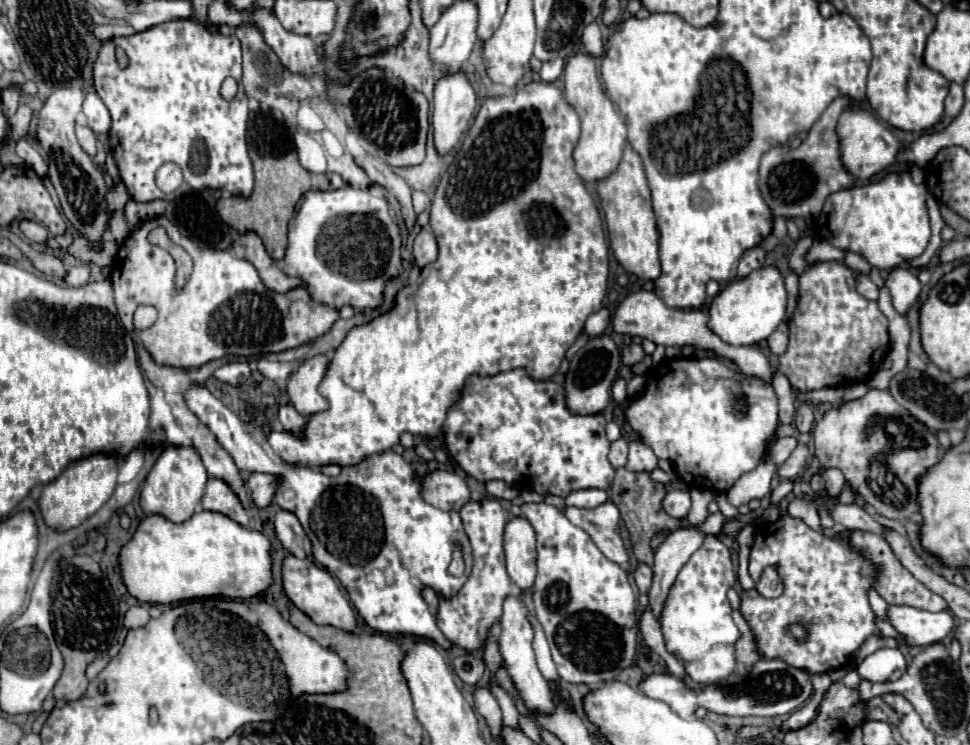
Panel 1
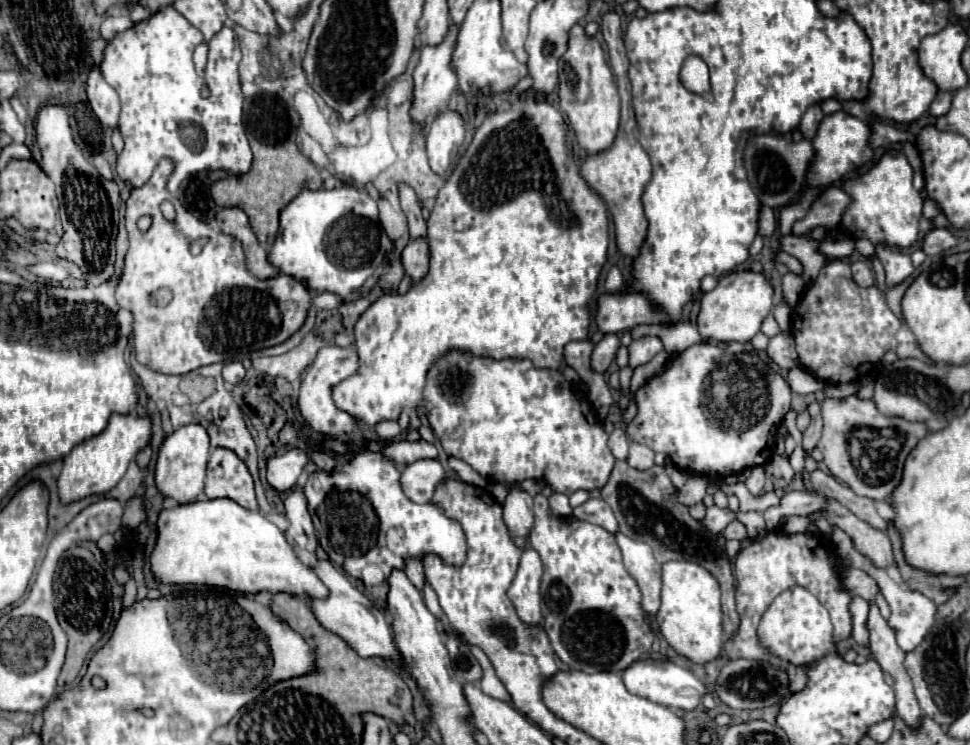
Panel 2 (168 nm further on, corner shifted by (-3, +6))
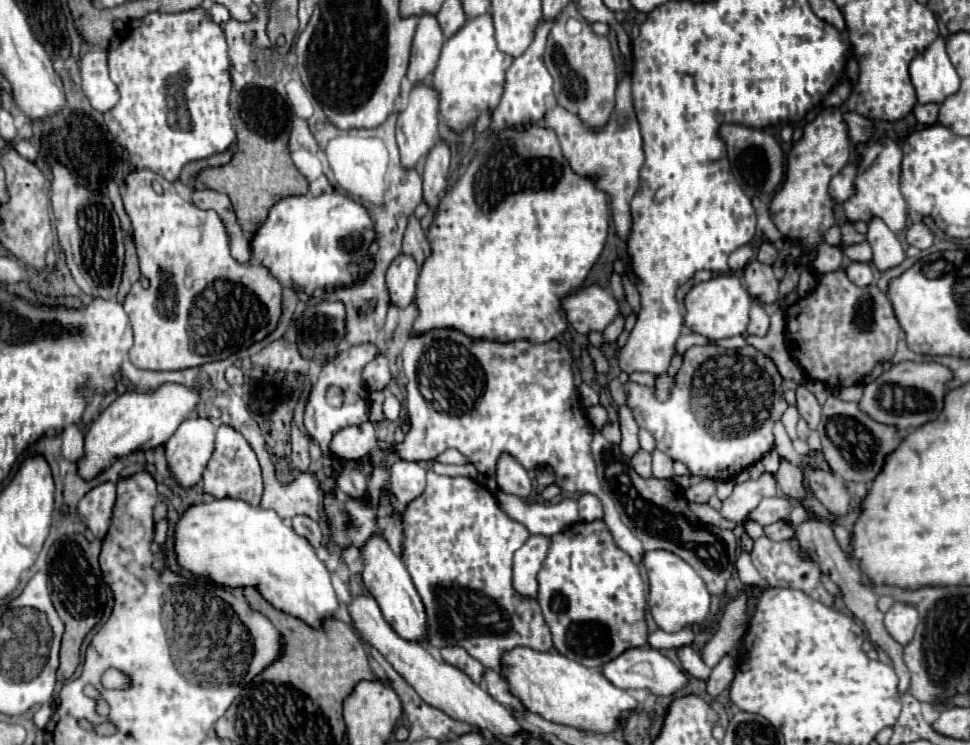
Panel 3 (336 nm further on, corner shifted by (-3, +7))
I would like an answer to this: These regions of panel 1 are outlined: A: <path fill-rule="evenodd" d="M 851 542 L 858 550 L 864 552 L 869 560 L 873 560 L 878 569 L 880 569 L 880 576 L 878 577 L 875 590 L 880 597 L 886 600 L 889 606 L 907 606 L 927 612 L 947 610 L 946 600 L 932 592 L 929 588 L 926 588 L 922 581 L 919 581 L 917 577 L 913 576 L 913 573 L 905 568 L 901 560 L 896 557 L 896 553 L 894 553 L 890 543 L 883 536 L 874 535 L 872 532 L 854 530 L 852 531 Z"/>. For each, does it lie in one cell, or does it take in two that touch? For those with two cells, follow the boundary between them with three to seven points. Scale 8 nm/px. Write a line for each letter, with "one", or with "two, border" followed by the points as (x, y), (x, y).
A: one

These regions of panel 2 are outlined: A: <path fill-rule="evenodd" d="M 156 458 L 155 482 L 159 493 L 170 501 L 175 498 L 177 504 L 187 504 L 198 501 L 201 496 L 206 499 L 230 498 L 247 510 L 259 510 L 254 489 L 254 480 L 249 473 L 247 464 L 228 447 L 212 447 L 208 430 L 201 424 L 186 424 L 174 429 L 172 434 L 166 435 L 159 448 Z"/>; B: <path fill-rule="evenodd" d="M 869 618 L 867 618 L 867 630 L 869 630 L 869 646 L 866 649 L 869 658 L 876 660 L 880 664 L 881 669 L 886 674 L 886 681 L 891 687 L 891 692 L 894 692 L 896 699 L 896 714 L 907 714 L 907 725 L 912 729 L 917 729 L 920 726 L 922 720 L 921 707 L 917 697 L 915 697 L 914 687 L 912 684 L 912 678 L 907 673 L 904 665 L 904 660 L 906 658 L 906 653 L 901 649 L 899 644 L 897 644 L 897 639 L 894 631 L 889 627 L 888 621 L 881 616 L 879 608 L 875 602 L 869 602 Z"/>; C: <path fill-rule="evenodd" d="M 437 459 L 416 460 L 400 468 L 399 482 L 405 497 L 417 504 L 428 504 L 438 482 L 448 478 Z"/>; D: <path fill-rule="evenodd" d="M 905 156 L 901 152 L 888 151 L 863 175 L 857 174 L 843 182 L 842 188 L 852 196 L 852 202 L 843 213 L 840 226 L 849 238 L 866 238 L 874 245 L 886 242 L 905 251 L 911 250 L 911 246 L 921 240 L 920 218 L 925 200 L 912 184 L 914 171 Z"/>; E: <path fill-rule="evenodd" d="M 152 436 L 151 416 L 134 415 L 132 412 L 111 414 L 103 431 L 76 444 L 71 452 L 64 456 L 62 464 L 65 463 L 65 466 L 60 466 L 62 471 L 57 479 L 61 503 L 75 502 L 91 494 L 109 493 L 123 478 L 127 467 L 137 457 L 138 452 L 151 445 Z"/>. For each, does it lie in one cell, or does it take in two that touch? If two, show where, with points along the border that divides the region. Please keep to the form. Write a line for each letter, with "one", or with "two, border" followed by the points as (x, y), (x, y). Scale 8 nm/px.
A: two, border (211, 448), (205, 468), (203, 495)
B: one
C: one
D: one
E: one

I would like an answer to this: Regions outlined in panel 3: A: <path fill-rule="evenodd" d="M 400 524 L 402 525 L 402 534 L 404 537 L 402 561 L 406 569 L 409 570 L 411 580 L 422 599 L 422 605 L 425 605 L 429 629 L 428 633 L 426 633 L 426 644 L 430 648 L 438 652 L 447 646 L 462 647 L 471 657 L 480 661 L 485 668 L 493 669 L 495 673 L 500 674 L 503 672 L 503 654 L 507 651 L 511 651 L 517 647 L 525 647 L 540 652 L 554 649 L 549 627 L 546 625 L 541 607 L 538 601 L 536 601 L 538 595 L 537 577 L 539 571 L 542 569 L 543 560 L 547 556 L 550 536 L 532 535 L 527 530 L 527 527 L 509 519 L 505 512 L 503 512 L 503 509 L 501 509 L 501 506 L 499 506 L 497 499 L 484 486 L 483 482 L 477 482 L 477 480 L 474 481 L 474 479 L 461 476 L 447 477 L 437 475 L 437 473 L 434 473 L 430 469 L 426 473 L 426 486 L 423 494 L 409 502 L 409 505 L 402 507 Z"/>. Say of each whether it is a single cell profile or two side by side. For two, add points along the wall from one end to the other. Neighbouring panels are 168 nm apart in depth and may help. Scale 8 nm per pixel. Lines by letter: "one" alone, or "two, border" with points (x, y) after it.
A: two, border (531, 533), (512, 556), (511, 584), (514, 590), (523, 597), (535, 600)

